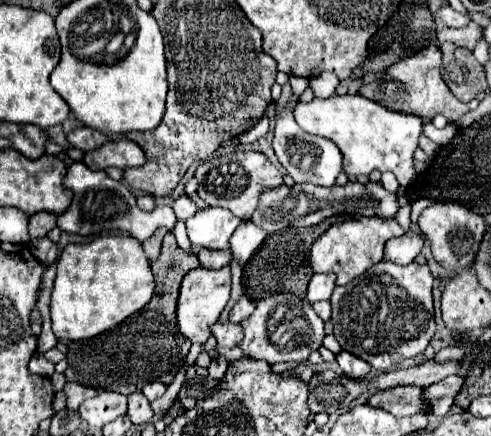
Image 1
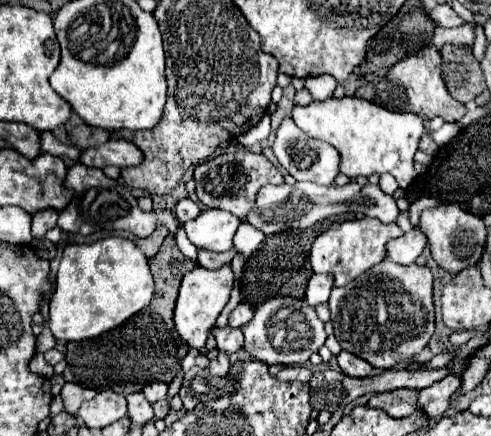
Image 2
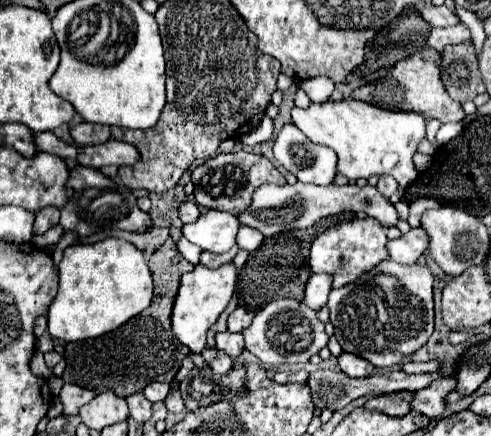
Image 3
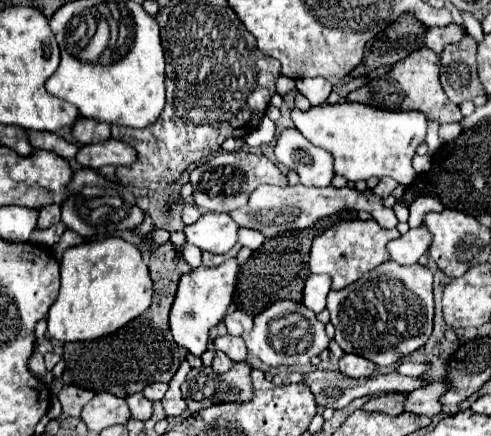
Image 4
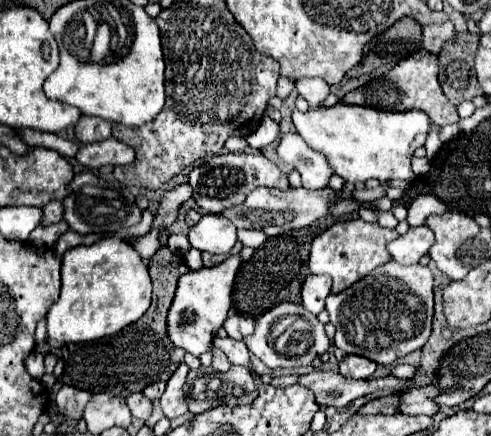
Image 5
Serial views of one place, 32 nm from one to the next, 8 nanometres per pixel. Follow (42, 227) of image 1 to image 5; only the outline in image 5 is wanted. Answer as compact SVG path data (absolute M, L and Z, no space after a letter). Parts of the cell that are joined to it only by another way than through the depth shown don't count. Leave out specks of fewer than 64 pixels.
M52 200L48 202L44 208L44 220L42 220L42 226L50 226L50 224L56 224L64 218L64 208L62 208L62 202L60 200Z

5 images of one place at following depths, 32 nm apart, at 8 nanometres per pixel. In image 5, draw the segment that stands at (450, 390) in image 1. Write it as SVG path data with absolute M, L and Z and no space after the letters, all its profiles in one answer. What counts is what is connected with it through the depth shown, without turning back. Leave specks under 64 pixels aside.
M420 386L420 388L412 388L408 392L400 394L400 414L408 414L408 416L420 416L420 414L428 414L434 416L440 408L434 402L434 396L440 390L436 386Z

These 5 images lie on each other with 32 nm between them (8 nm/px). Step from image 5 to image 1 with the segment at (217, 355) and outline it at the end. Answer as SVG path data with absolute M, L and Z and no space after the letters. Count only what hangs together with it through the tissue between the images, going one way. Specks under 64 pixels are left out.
M220 354L218 358L214 358L212 360L212 364L208 366L208 374L212 376L212 378L222 378L224 374L226 374L226 370L228 370L228 360Z

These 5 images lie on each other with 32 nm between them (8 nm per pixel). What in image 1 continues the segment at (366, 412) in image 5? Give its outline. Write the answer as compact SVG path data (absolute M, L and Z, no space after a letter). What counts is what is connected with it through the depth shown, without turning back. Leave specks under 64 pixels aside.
M398 386L394 390L376 392L368 400L368 404L374 408L382 408L396 418L402 418L402 416L412 416L418 412L428 412L428 406L422 402L420 394L422 394L422 388Z

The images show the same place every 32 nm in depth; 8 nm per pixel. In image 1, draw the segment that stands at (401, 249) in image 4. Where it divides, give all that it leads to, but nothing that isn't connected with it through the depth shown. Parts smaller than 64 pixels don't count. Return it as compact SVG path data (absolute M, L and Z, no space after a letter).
M406 232L404 236L386 242L384 258L394 264L410 264L420 254L422 246L424 246L424 236L420 232Z

